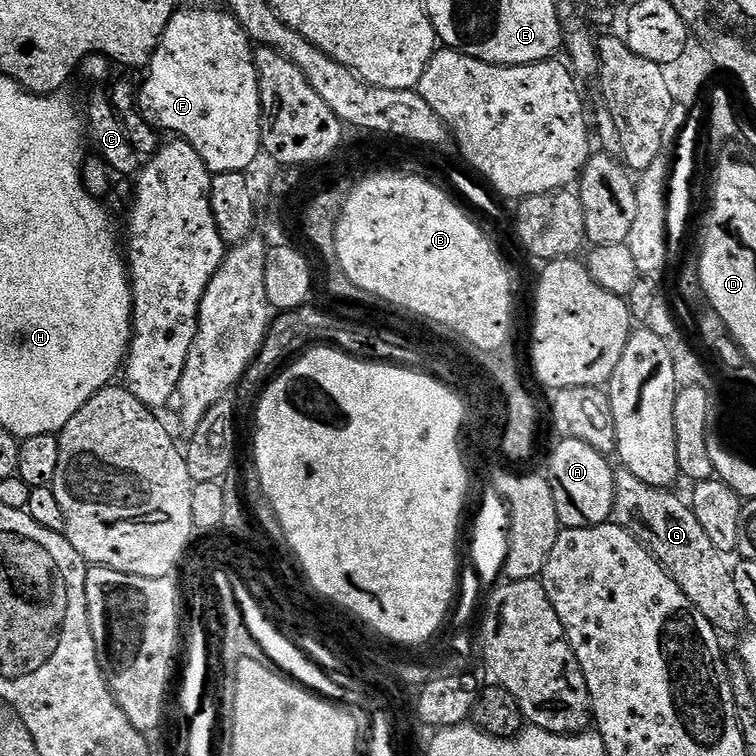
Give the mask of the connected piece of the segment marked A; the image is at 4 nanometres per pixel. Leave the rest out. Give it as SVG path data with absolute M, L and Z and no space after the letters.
M567 438L552 452L546 475L554 494L555 510L563 529L587 528L594 524L607 524L618 504L618 480L612 477L609 457L581 440Z

